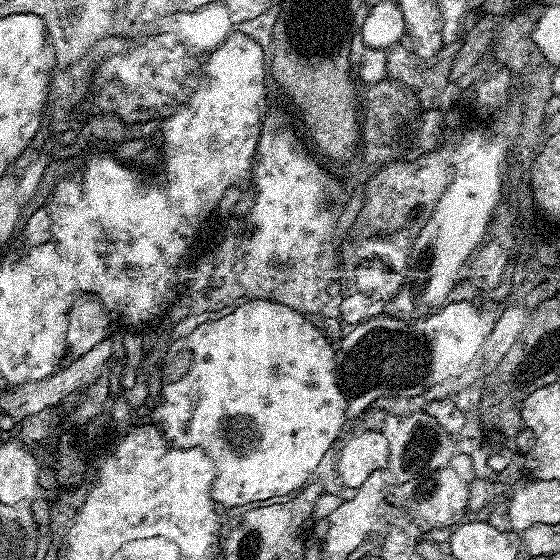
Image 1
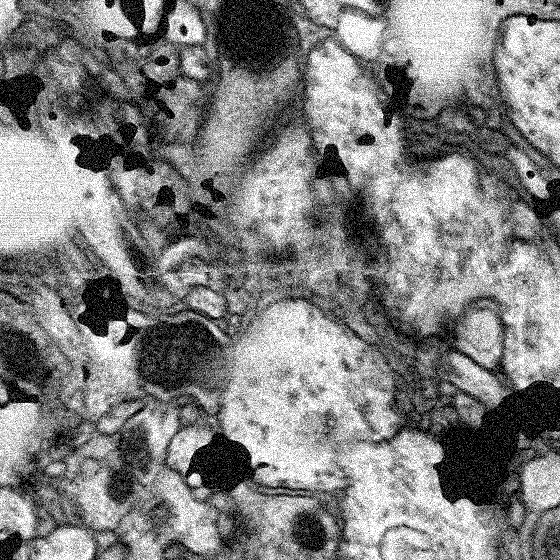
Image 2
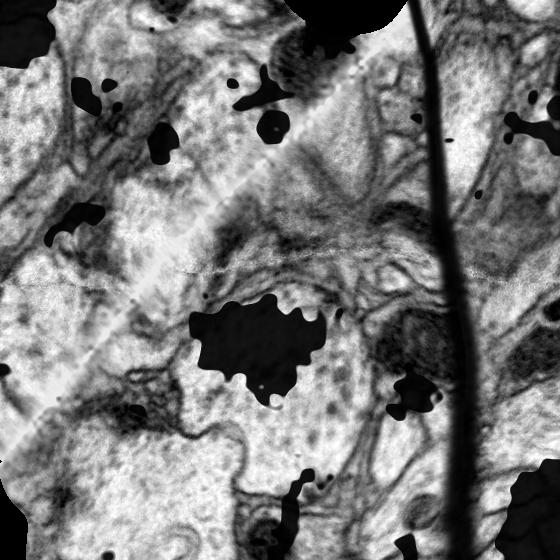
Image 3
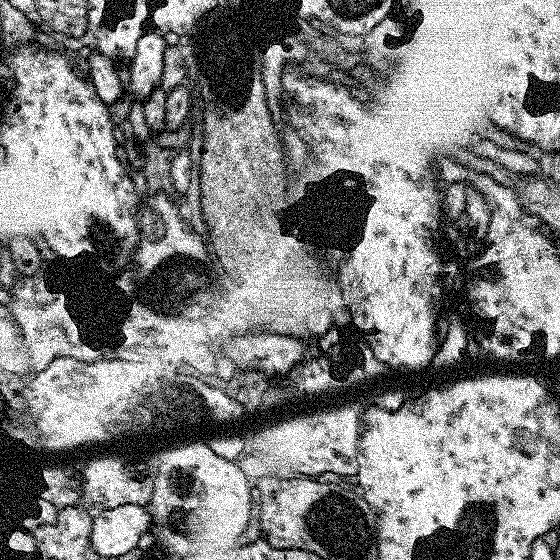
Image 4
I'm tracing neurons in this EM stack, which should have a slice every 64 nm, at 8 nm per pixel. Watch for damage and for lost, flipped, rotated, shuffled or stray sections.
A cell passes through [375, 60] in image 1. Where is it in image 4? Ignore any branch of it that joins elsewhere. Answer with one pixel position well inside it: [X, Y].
[174, 72]

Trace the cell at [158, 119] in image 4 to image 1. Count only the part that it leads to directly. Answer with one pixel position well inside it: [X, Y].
[429, 77]

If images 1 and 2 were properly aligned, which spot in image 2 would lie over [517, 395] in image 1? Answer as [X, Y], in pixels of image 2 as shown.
[48, 400]

